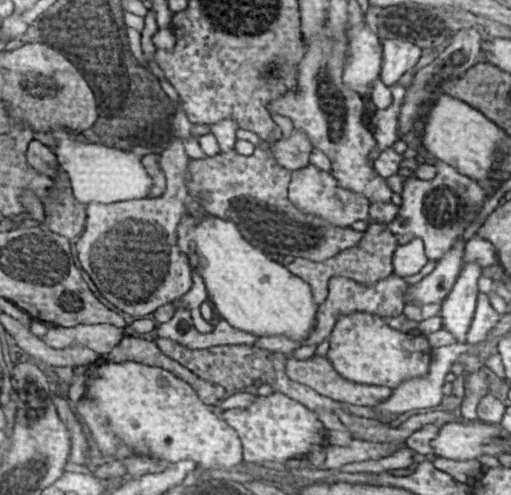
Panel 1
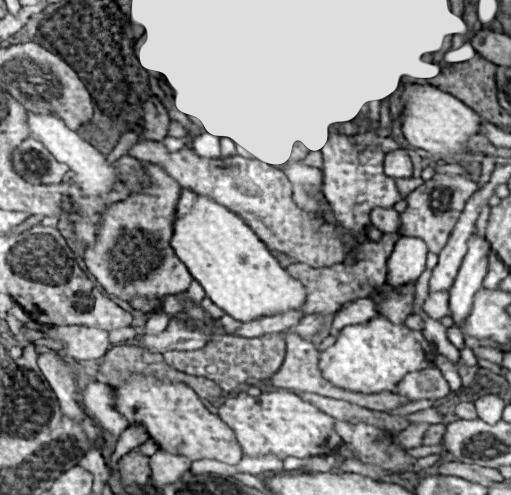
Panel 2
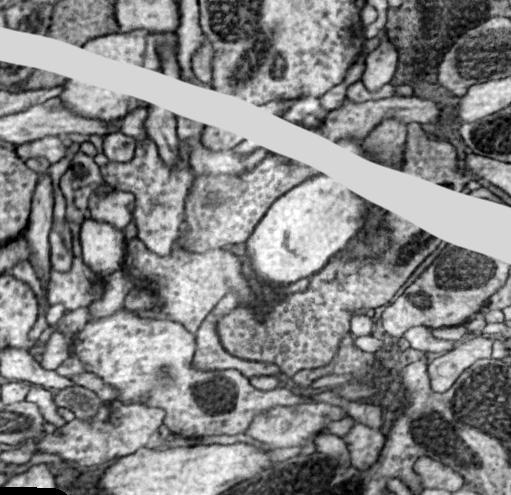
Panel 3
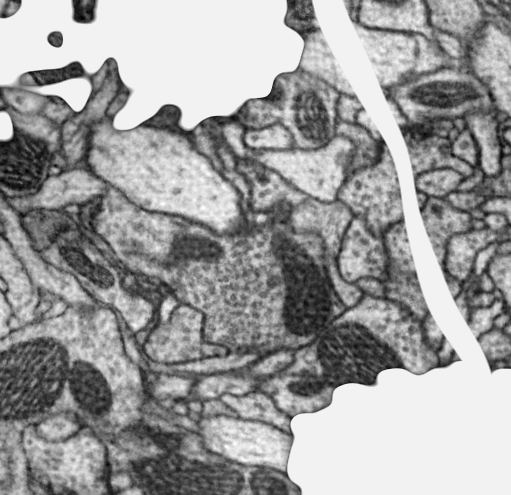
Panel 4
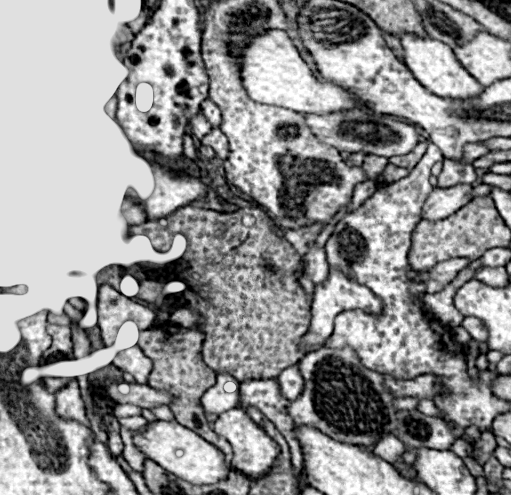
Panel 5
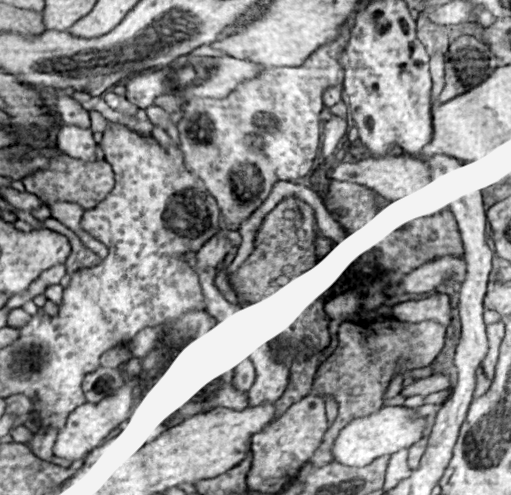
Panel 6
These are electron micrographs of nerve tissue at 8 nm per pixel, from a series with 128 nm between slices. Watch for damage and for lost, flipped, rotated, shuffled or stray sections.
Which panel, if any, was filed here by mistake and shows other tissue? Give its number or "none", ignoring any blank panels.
none

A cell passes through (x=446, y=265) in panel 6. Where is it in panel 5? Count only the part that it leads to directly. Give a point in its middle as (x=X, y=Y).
(x=151, y=291)

